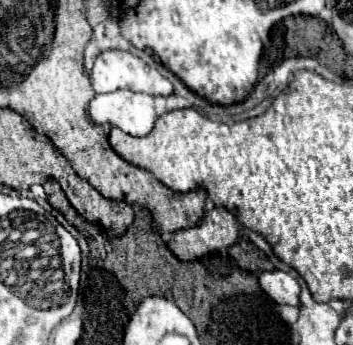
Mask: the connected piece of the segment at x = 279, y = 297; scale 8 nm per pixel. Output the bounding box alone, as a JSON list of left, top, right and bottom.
[258,271,300,305]

